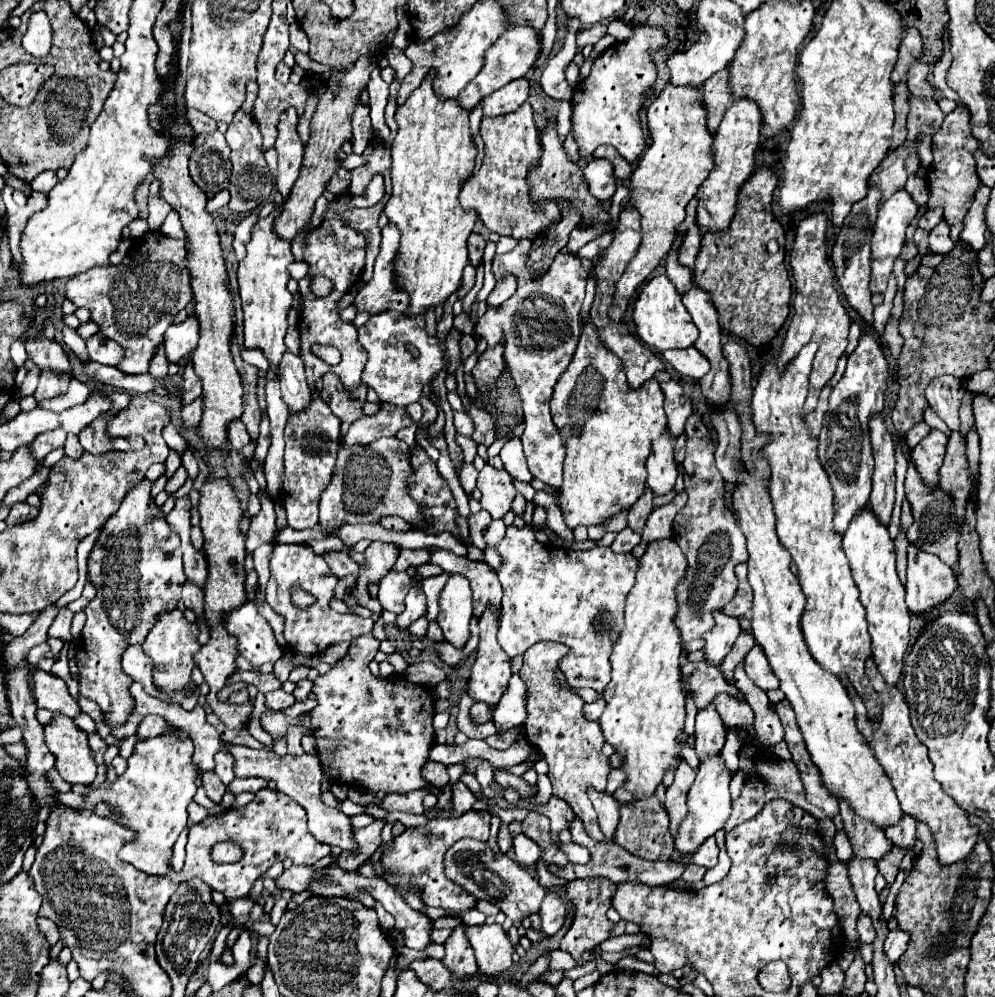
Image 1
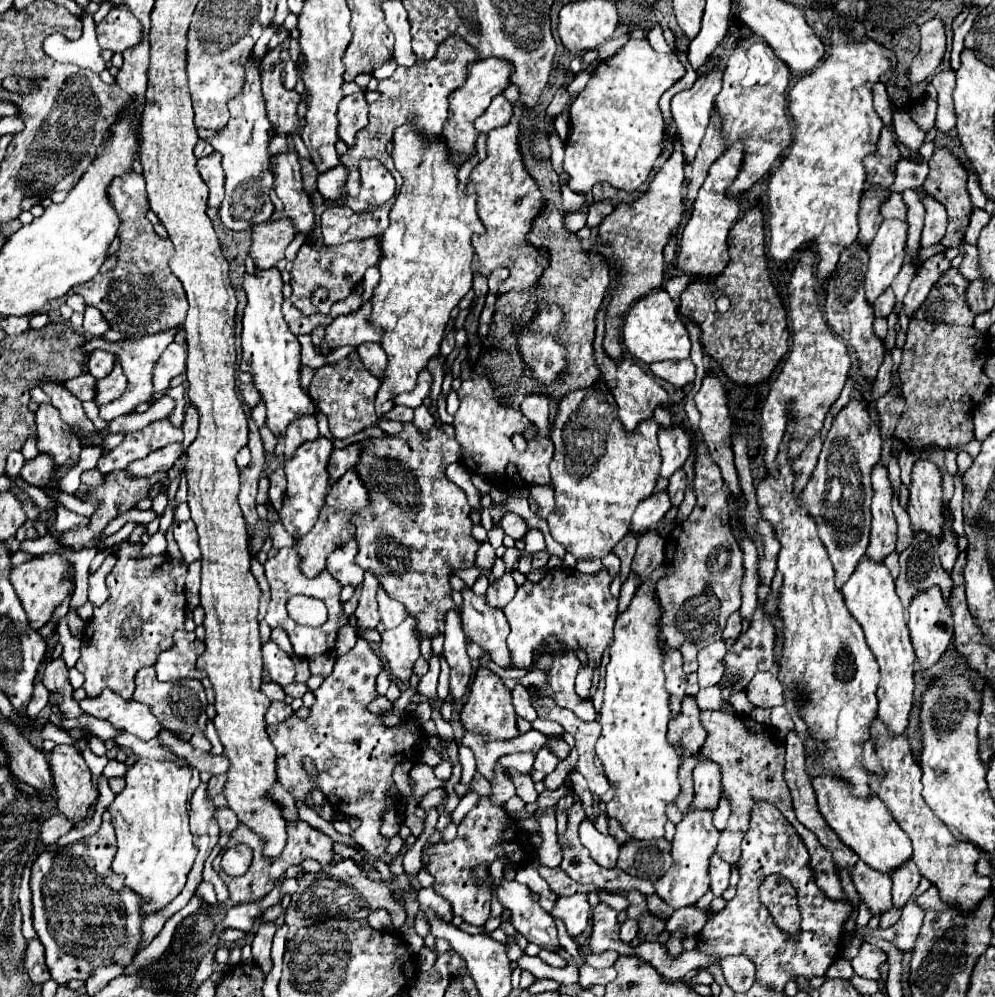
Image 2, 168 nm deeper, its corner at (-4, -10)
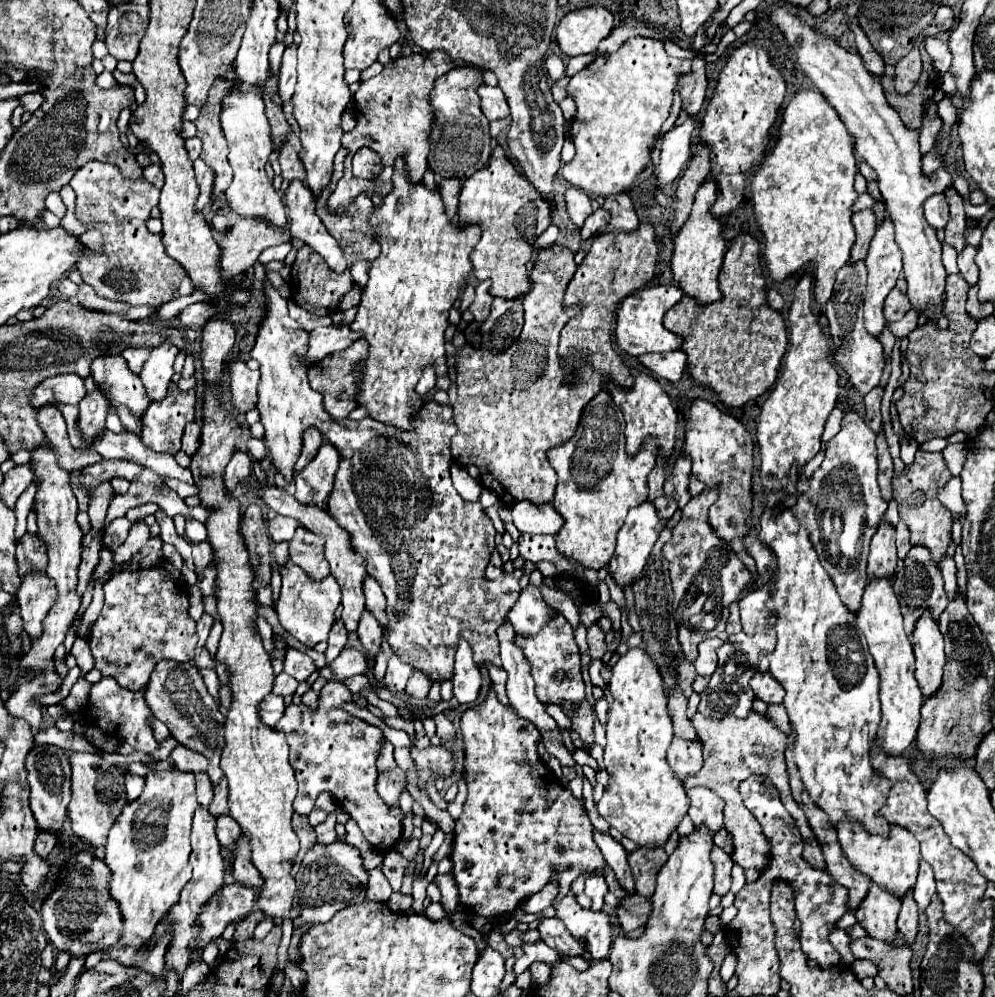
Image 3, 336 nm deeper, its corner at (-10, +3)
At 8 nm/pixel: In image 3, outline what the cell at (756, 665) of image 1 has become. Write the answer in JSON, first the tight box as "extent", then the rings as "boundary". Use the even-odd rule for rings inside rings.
{"extent":[750,674,784,704],"boundary":[[[756,674],[750,680],[750,688],[754,696],[766,704],[780,704],[784,698],[782,686],[770,674]]]}

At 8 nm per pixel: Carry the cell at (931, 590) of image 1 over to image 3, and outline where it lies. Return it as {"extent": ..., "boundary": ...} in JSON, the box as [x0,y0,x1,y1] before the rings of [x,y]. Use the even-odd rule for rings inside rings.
{"extent":[912,612,946,698],"boundary":[[[926,612],[912,634],[912,648],[916,658],[914,676],[924,698],[930,698],[938,692],[942,684],[942,670],[946,664],[944,656],[944,638],[938,630],[938,622]]]}

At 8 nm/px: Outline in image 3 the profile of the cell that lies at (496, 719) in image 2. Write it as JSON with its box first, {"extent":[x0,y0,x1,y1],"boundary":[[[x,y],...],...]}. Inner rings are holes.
{"extent":[450,690,612,960],"boundary":[[[494,690],[480,706],[474,706],[462,714],[460,728],[464,736],[464,778],[468,784],[468,796],[464,802],[464,810],[456,820],[454,846],[450,854],[452,876],[460,892],[460,904],[470,914],[490,920],[508,920],[528,896],[540,892],[548,882],[556,880],[558,894],[552,902],[552,906],[556,908],[556,918],[564,922],[572,936],[586,938],[592,960],[604,960],[612,946],[610,916],[602,910],[584,910],[576,902],[576,896],[570,892],[570,884],[582,872],[602,870],[602,866],[606,864],[594,842],[594,828],[582,808],[582,800],[574,798],[572,792],[564,788],[540,760],[536,752],[536,746],[540,742],[538,730],[530,722],[518,718],[512,708],[500,704]],[[554,872],[558,874],[558,878],[552,876]]]}

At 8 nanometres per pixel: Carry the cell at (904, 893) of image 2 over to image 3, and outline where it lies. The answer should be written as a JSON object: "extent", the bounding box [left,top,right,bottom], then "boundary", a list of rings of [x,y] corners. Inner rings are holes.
{"extent":[898,894,918,946],"boundary":[[[912,894],[902,898],[902,910],[898,916],[898,932],[902,934],[906,946],[914,944],[916,934],[918,934],[918,906],[916,906]]]}

